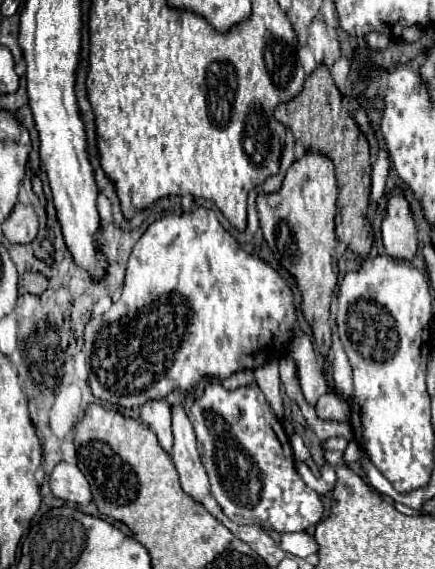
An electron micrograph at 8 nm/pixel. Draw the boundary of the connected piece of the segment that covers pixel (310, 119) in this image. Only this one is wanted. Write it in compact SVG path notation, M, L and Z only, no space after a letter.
M320 64L306 80L304 88L294 100L278 104L274 110L276 120L280 120L286 128L294 132L294 138L304 144L306 150L316 150L326 154L336 166L336 182L338 182L338 212L336 212L336 236L356 254L366 256L370 252L374 232L368 220L370 206L370 152L368 140L360 132L358 124L350 116L350 112L342 106L342 94L338 92L330 70Z

